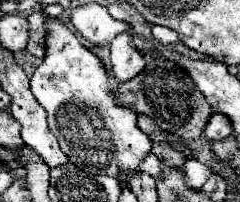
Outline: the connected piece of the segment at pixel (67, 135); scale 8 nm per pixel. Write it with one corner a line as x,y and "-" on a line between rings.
46,16
46,56
30,78
38,104
48,112
48,128
72,164
86,176
108,174
120,178
124,172
140,170
140,160
152,150
150,138
138,128
134,110
116,104
102,58
80,44
78,36
60,20

